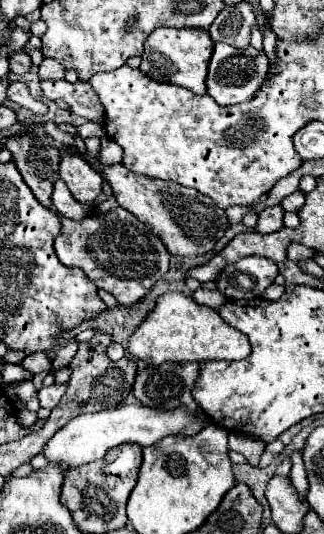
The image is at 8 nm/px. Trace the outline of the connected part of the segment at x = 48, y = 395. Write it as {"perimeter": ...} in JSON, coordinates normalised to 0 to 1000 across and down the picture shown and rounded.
{"perimeter":[[[157,721],[157,725],[120,728],[127,762],[139,762],[139,766],[170,766],[176,755],[188,751],[194,736],[201,736],[201,721]]]}

